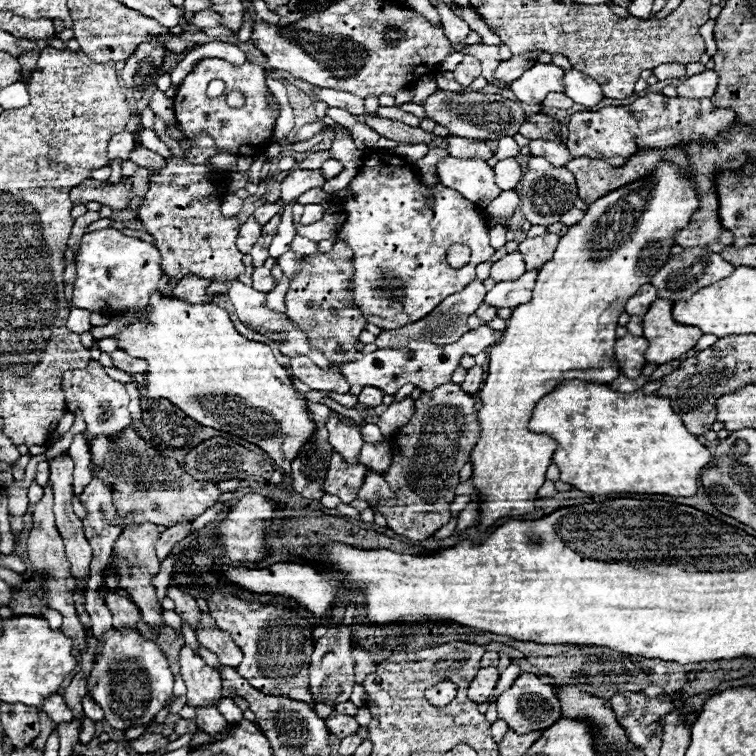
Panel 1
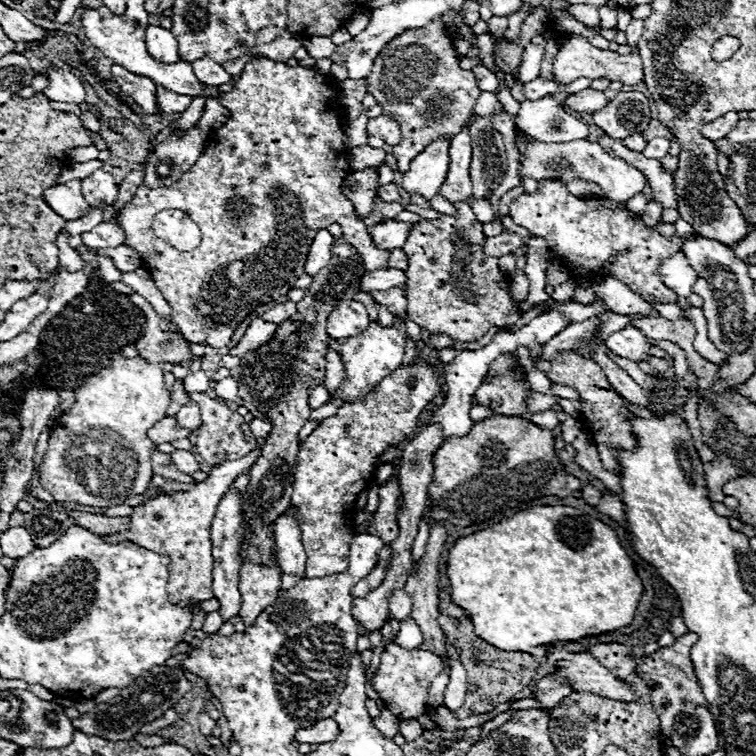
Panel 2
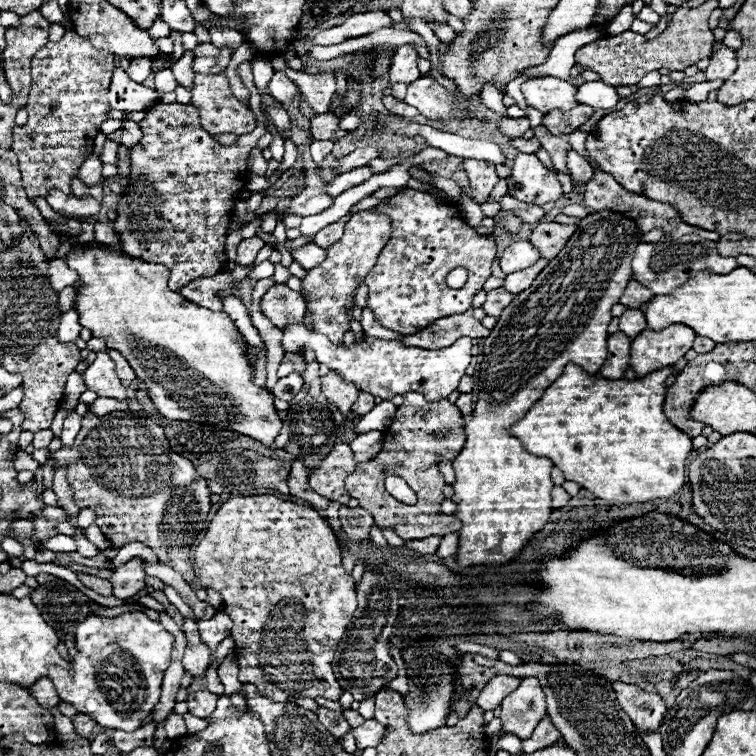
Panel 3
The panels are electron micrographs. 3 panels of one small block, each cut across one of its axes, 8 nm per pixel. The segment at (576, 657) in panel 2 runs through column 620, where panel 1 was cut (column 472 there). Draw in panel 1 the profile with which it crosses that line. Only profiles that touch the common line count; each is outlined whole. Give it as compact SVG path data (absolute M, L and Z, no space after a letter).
M490 666L490 668L480 668L476 678L472 680L470 688L468 688L468 698L476 704L482 704L482 702L488 702L490 698L490 692L496 688L496 682L498 682L498 668Z

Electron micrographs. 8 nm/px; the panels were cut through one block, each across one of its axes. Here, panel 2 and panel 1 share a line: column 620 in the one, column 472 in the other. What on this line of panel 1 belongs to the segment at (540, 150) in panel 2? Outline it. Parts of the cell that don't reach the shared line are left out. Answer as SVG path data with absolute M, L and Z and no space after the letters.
M442 158L438 164L438 176L444 186L458 190L466 200L474 202L480 208L486 208L502 190L494 182L494 172L484 160L470 158Z

